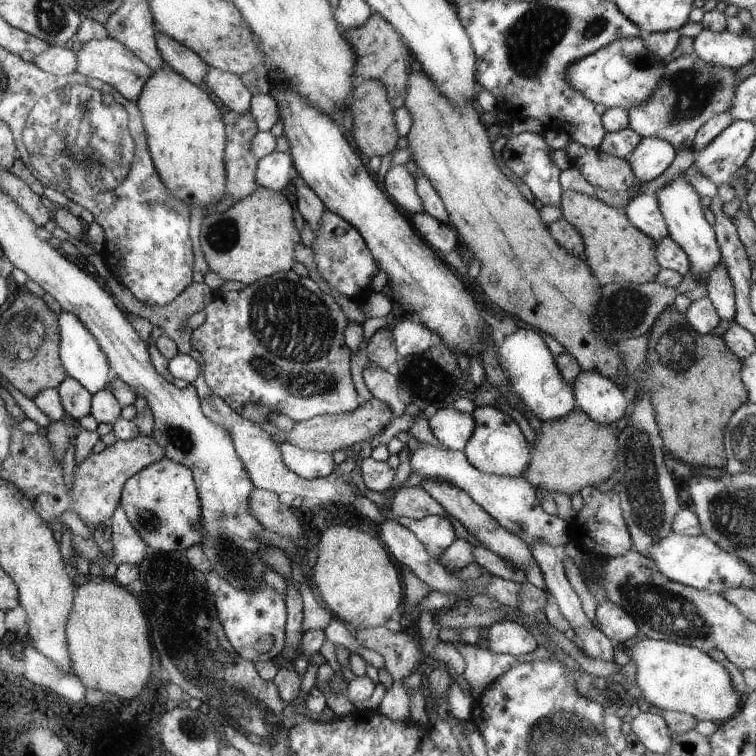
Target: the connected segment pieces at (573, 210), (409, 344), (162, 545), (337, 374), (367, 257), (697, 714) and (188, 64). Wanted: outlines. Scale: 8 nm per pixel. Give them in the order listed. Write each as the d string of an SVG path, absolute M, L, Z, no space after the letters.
M573 190L563 191L559 206L562 216L580 232L583 256L602 287L622 281L641 285L654 281L658 276L661 268L655 239L637 228L623 208L609 206L596 196Z
M416 319L400 320L392 328L392 338L400 357L426 352L440 342L434 332Z
M166 457L162 458L160 462L156 462L156 464L143 468L140 473L133 474L124 485L122 510L126 511L127 517L131 519L132 526L135 526L136 532L147 543L150 550L182 553L204 540L204 527L202 520L200 520L202 517L202 503L192 471L191 468Z
M294 271L279 272L271 277L264 277L256 282L246 286L243 290L228 291L225 293L216 293L215 299L210 302L206 308L203 308L206 314L206 322L197 326L191 333L191 347L200 352L204 366L202 376L206 379L206 384L210 386L210 390L219 396L240 416L258 424L270 422L270 418L274 415L286 414L295 422L310 420L315 416L322 415L338 415L344 413L354 413L362 404L362 400L358 398L352 378L350 378L350 348L344 342L344 330L348 326L348 318L344 316L342 308L336 304L336 300L328 294L320 294L320 286L310 279L303 277Z
M328 210L322 216L320 228L322 232L314 232L314 244L311 247L320 276L332 290L340 292L342 296L355 302L366 300L368 294L373 292L372 280L379 273L379 266L372 258L371 249L364 242L363 235L347 219Z
M637 637L628 645L628 650L632 664L636 668L636 684L642 692L642 696L646 698L646 702L650 702L652 706L662 710L690 714L698 721L710 720L716 724L723 723L738 712L736 710L738 696L736 696L736 690L734 690L728 670L703 650L682 642L668 642L668 640L646 637Z
M156 28L155 39L156 46L158 46L166 65L172 70L179 71L190 82L196 83L198 86L204 85L208 64L204 62L203 58L200 58L199 54L181 45L180 42L168 36L166 32L160 32L158 28Z

